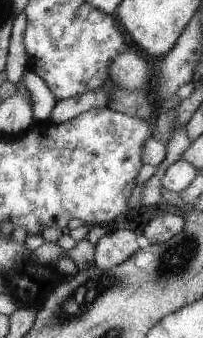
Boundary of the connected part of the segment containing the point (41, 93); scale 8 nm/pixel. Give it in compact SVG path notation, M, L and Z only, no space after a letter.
M26 67L22 71L19 81L23 83L30 93L30 104L33 116L32 124L45 121L56 102L48 85L45 85L45 82L36 73L27 70Z

